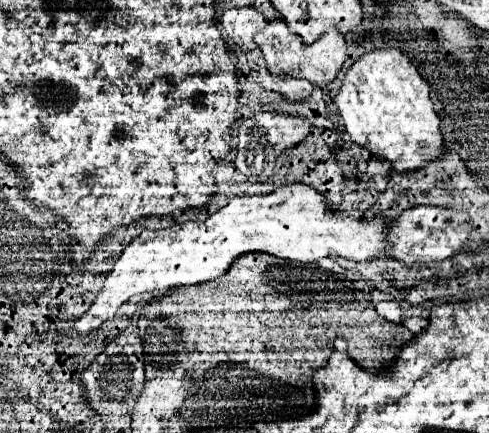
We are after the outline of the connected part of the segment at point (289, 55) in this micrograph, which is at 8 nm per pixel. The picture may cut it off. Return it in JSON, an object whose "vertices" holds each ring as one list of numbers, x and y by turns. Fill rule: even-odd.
{"vertices":[[283,19,279,21,269,21,263,29,263,33,259,33,255,37,255,43,261,47,263,55,265,55,265,63,269,73,281,73,281,75,293,75,293,77,301,77,307,79,309,83,313,83,315,87,325,87,329,85,337,73,341,71,345,59,347,59,347,45,343,35,337,29,329,29,319,41,315,41,313,45,305,45,301,41,301,37,289,33,287,23]]}

